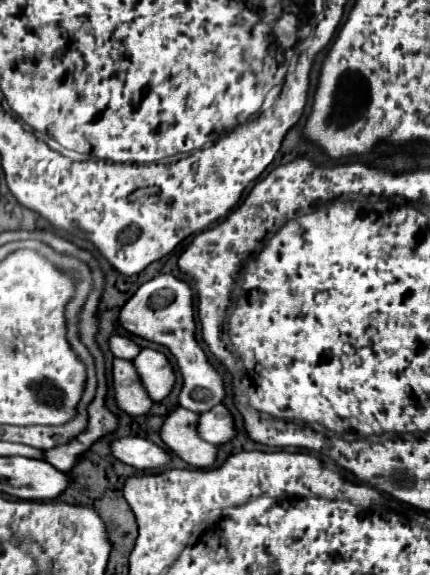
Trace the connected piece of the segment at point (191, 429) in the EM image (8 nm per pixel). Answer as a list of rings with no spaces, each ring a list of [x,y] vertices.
[[[174,408],[160,428],[164,444],[194,468],[210,468],[216,460],[216,446],[196,436],[196,414],[186,408]]]

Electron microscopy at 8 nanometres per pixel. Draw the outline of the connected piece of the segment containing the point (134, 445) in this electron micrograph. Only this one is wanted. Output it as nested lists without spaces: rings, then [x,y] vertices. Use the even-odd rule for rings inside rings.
[[[140,436],[116,438],[110,442],[110,448],[112,448],[114,458],[138,470],[152,470],[170,462],[168,454],[162,448],[158,448],[156,444]]]

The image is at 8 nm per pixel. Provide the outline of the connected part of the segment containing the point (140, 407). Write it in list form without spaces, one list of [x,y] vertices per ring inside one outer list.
[[[116,358],[112,362],[112,390],[116,406],[130,416],[142,416],[154,404],[148,400],[148,394],[144,392],[144,386],[140,384],[136,370],[128,360]]]

